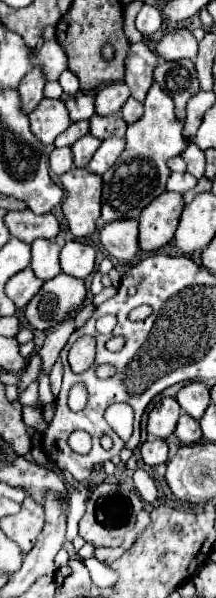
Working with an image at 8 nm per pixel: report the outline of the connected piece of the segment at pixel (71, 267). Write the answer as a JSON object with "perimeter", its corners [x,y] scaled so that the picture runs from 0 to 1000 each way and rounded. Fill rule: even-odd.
{"perimeter":[[[306,403],[278,423],[287,453],[352,467],[398,467],[426,457],[435,433],[444,433],[435,416],[370,403]]]}

